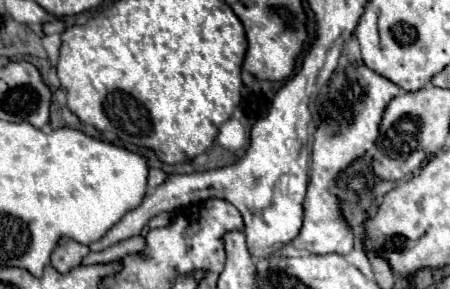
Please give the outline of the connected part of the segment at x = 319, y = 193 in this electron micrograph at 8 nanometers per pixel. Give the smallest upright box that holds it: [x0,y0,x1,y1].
[290,62,400,254]

